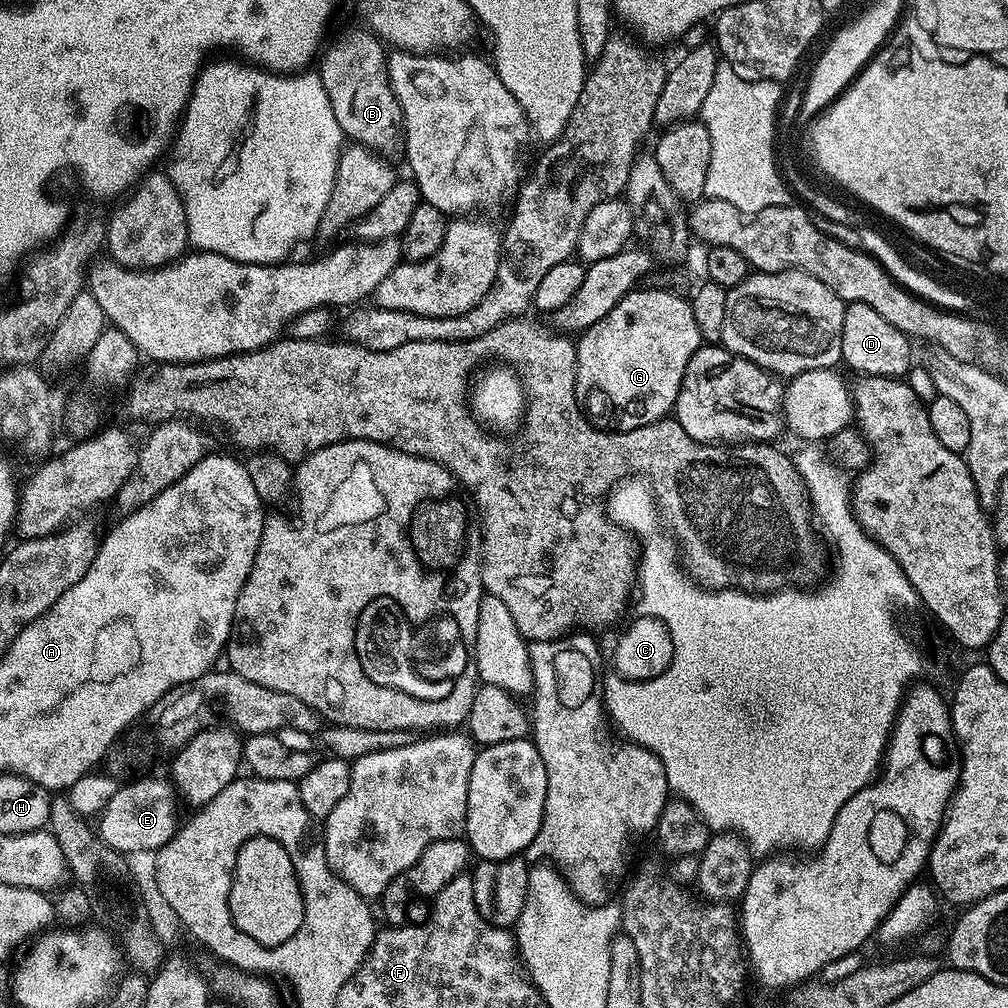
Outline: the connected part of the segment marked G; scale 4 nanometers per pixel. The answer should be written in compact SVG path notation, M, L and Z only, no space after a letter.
M641 287L627 292L602 318L579 333L576 345L576 400L580 410L595 428L610 432L638 430L655 420L663 420L675 409L678 390L692 355L702 347L698 322L694 322L692 305L683 296L657 288Z

